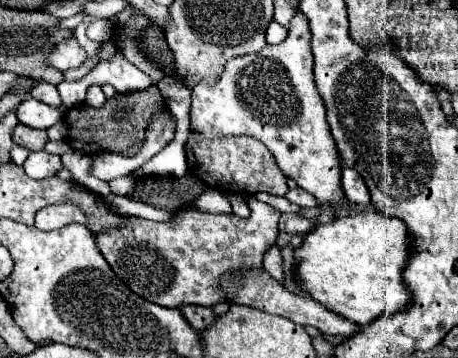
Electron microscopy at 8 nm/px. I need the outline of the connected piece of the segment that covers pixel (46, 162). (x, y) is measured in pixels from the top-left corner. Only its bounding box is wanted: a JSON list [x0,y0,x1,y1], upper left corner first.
[23,151,61,179]

